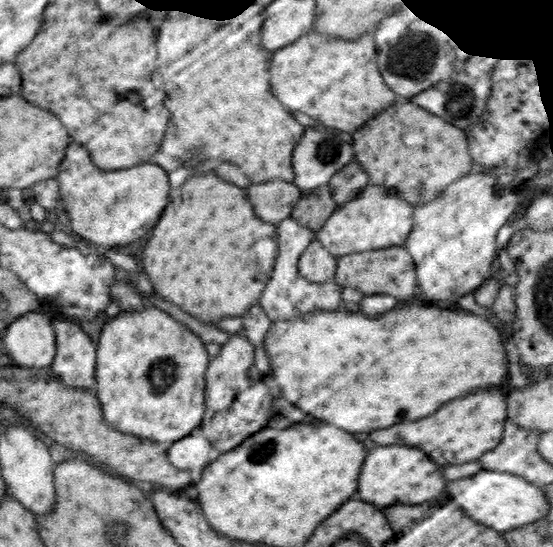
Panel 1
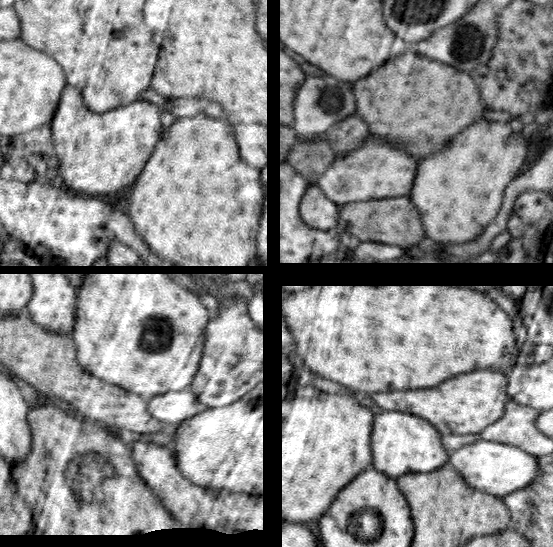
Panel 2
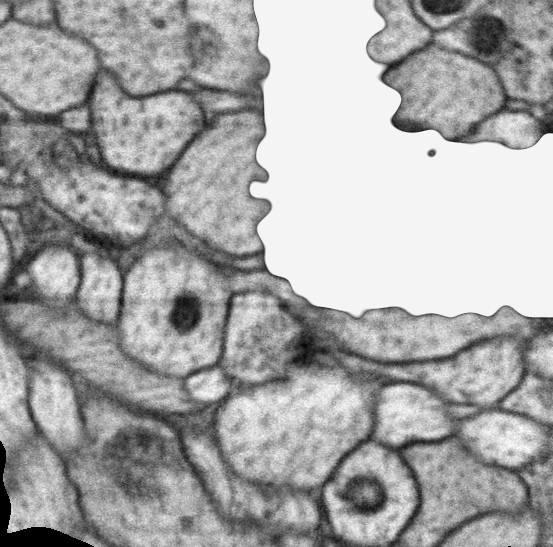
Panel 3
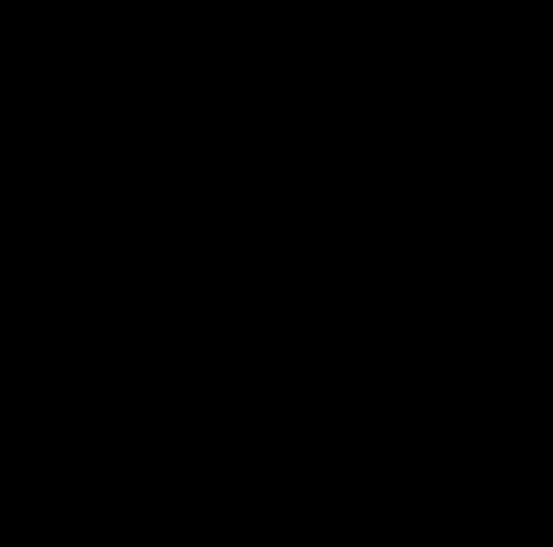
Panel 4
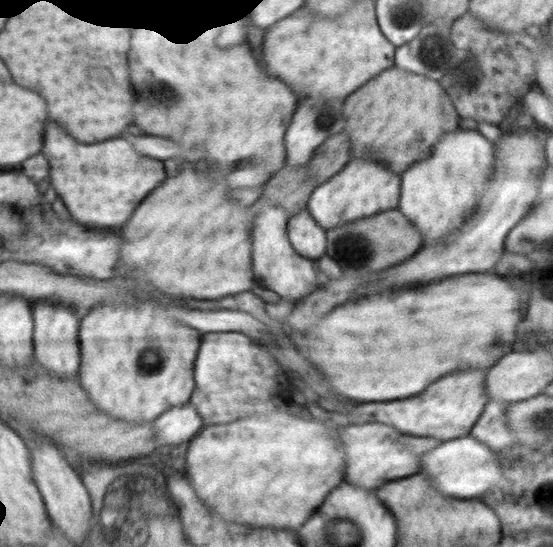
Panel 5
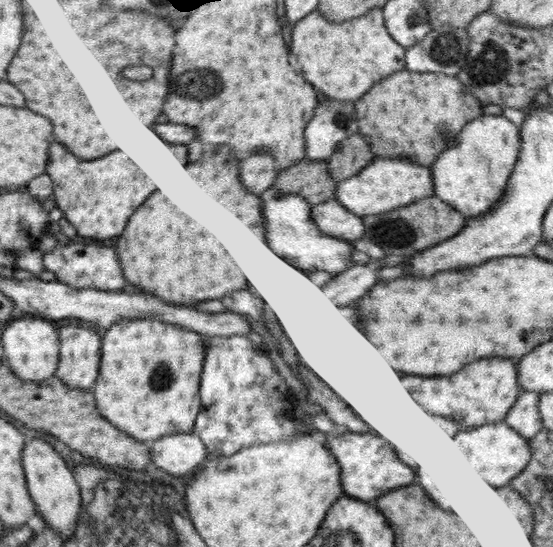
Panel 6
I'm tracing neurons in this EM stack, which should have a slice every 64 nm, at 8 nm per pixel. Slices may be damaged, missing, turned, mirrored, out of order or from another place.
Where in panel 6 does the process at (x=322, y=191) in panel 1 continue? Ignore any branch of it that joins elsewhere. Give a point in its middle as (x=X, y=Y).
(x=309, y=178)

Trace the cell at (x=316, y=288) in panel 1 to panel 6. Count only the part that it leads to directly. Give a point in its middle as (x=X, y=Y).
(x=301, y=247)

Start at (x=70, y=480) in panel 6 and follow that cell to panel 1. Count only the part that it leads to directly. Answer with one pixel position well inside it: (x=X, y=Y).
(x=25, y=463)

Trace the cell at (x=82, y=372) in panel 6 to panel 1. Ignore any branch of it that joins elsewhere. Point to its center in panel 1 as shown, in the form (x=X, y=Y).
(x=75, y=363)

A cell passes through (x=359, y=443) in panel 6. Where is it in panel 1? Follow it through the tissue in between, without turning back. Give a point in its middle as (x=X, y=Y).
(x=399, y=474)

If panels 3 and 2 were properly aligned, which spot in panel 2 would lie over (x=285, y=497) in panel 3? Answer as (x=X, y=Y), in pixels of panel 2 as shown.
(x=247, y=508)

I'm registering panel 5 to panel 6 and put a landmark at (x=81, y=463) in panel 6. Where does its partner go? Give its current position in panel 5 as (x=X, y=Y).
(x=90, y=472)

